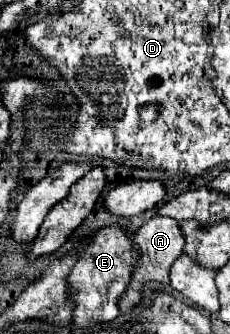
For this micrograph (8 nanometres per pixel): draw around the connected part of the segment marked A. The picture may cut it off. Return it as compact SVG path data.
M153 216L149 222L145 222L139 232L133 238L133 248L139 248L139 266L135 268L135 274L131 274L131 282L127 284L127 292L123 294L123 298L119 298L119 310L125 314L129 312L133 306L137 306L141 302L141 290L147 282L161 282L161 284L169 284L169 270L171 264L175 262L175 258L181 256L183 250L183 234L179 230L179 222L171 220L171 218L163 218L163 216Z

